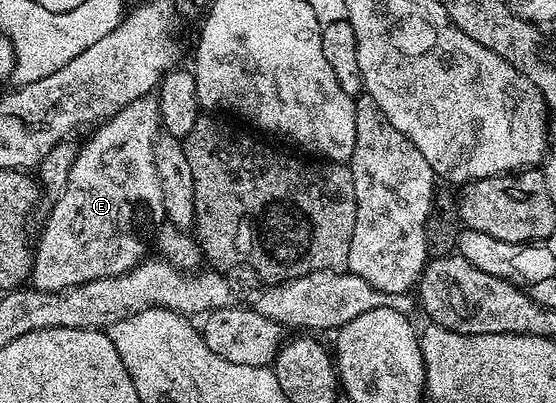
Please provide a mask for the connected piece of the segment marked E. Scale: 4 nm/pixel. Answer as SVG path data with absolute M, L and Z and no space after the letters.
M155 97L134 99L99 125L88 143L77 149L66 188L51 203L52 219L44 226L40 247L37 245L34 250L30 282L35 289L63 292L90 280L127 274L145 257L144 242L132 221L136 218L136 205L139 202L156 204L160 201L158 168L154 168L154 144L159 119L160 103Z

